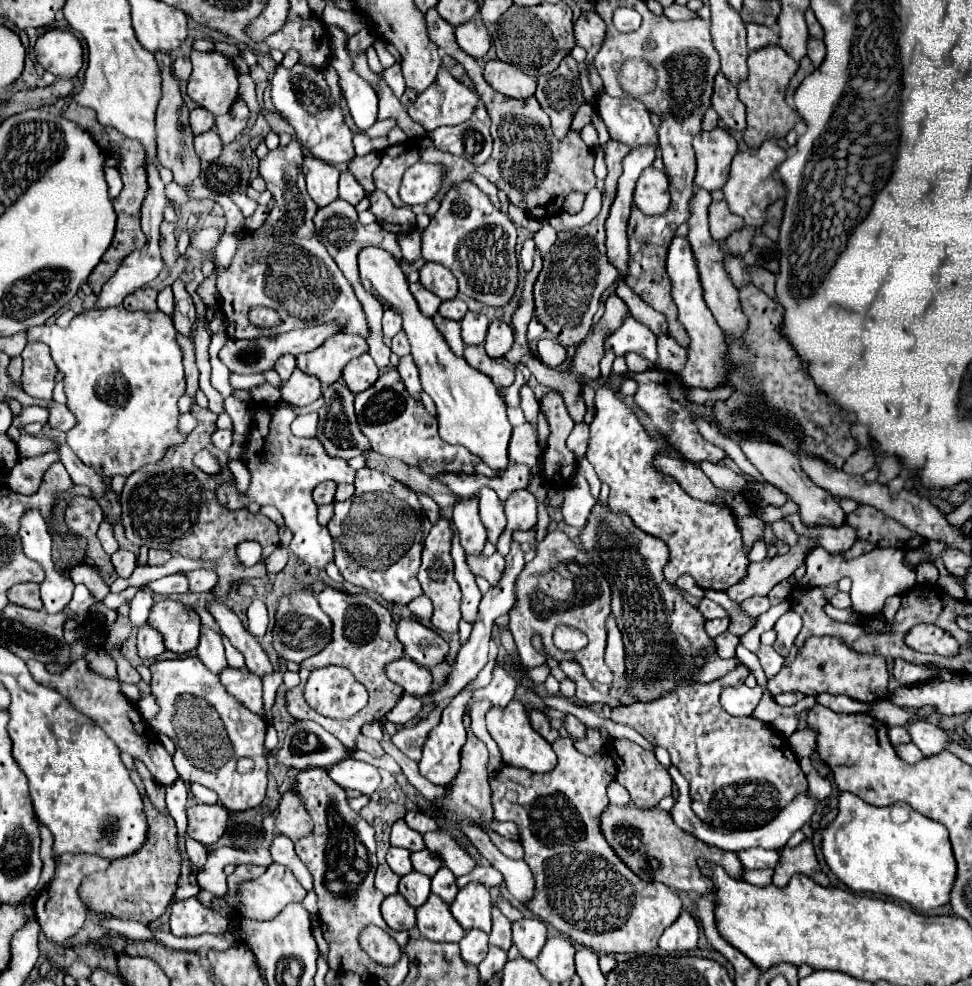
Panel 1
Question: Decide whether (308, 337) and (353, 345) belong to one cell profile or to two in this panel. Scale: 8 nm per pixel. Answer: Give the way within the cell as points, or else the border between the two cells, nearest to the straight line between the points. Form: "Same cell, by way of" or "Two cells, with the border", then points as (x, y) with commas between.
Two cells, with the border (296, 357), (299, 354), (316, 350), (321, 344), (326, 343), (332, 335), (337, 334), (341, 330)

